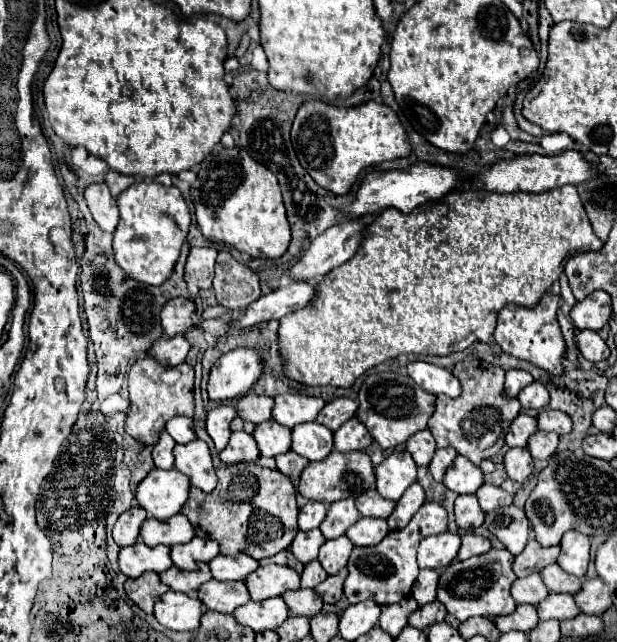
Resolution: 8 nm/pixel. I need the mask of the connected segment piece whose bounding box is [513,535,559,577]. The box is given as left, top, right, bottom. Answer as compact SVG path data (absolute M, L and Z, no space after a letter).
M531 535L527 545L525 545L525 549L513 561L515 575L517 577L525 577L525 575L531 575L531 573L539 573L541 567L557 561L557 551L559 551L559 545L541 547Z

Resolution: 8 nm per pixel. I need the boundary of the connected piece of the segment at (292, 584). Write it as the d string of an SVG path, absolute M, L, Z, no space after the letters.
M263 565L245 577L253 601L277 597L289 589L299 589L299 573L283 565Z

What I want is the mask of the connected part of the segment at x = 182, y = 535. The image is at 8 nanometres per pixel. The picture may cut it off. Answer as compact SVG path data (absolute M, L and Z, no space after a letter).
M181 513L169 517L169 519L153 519L147 517L141 525L141 533L139 539L149 545L149 547L157 547L157 545L177 545L177 543L187 543L189 539L193 539L193 527L189 523L189 519Z

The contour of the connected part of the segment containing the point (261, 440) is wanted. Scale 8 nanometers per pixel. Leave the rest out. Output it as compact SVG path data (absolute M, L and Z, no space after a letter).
M273 419L255 425L253 437L257 441L259 453L265 457L277 457L291 449L291 429L279 425Z

